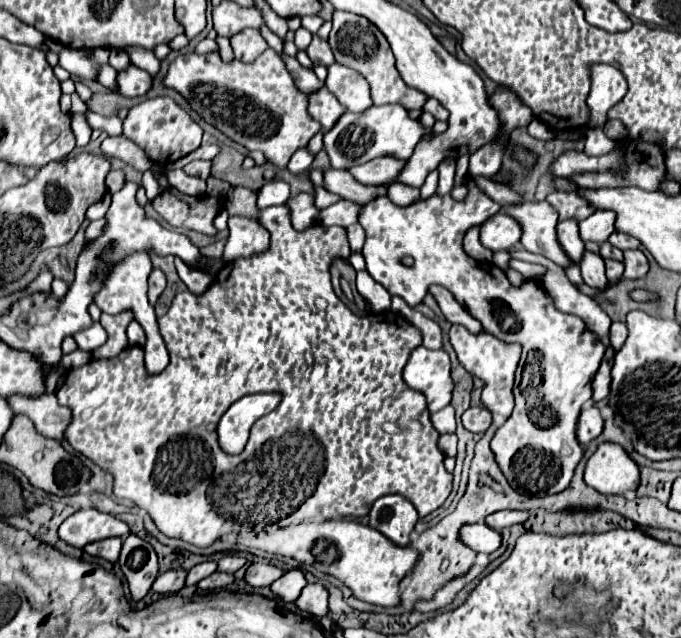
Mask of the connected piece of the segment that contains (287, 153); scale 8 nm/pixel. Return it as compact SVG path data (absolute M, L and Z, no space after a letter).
M267 48L261 56L257 56L257 60L253 60L249 64L239 62L239 60L223 62L219 52L179 54L169 64L169 70L163 78L163 84L167 88L177 90L207 124L215 126L225 136L229 136L231 140L239 142L241 146L245 146L249 150L261 150L267 156L267 160L271 164L275 164L277 168L285 168L289 158L293 156L293 152L297 148L307 146L311 136L321 130L319 124L307 112L307 94L299 92L299 88L295 86L291 74L287 72L283 60L271 48Z

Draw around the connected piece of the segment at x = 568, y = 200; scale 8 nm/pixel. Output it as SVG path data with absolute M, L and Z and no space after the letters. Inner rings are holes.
M576 191L551 192L547 196L547 202L551 202L555 206L555 210L559 212L559 220L567 220L567 218L583 220L595 212L595 208L591 208L591 204L587 204L587 200L583 200L583 196Z

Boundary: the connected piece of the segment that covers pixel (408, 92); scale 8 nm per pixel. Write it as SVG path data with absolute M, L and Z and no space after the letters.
M333 12L333 30L329 34L329 44L339 64L351 66L365 76L371 86L371 98L377 106L381 104L399 104L405 110L417 110L423 106L427 96L403 82L395 68L395 58L389 48L389 42L383 38L379 28L375 28L367 18L349 14L349 12Z

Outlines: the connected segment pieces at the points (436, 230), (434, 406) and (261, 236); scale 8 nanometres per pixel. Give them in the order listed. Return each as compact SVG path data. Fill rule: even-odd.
M465 176L463 184L469 190L463 202L451 196L431 196L401 208L391 204L387 196L379 196L363 204L359 224L367 232L363 246L367 272L391 296L403 298L411 308L425 298L431 284L441 284L483 324L485 332L503 342L521 344L523 352L513 388L515 410L495 432L491 452L513 490L527 492L527 496L557 494L569 486L573 470L583 458L583 448L575 438L575 426L581 406L591 398L591 380L607 348L583 326L579 316L559 312L537 280L525 280L515 288L501 268L491 262L477 262L465 254L465 232L473 226L479 228L497 214L499 204L495 204L469 176ZM403 256L413 256L415 266L403 266ZM519 448L539 452L543 464L539 464L535 456L527 456L527 464L519 464Z
M425 346L413 350L403 368L403 380L409 388L425 394L431 412L437 412L451 402L453 382L449 376L449 356L445 350L429 350Z
M239 216L229 218L229 240L223 252L223 258L227 262L237 260L241 256L265 252L267 246L269 246L269 232L257 220Z

